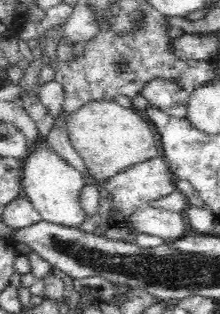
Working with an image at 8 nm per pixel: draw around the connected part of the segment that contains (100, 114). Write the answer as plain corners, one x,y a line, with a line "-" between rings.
115,101
88,102
69,116
65,122
72,147
85,161
93,179
109,179
130,166
159,157
149,121
134,109
125,108

